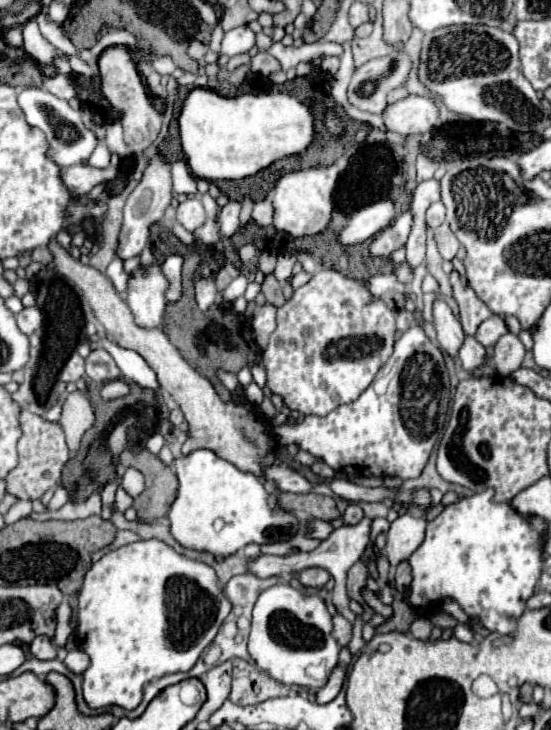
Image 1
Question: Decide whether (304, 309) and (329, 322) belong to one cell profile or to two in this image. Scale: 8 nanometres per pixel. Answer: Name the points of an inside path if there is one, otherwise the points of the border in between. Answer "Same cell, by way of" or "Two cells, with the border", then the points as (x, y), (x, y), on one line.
Same cell, by way of (306, 318)

